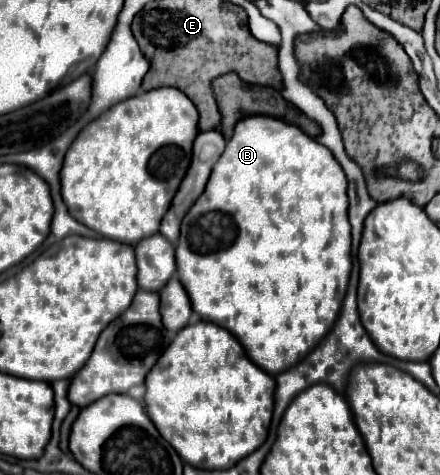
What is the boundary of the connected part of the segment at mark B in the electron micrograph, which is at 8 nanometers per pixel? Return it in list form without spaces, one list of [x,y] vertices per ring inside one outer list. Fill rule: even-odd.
[[[262,115],[246,117],[242,119],[236,129],[232,139],[226,145],[226,151],[220,155],[218,163],[214,165],[214,171],[210,175],[210,181],[204,189],[204,193],[198,197],[194,207],[188,211],[186,219],[182,221],[182,233],[178,239],[176,247],[176,265],[178,265],[178,277],[182,279],[182,285],[186,291],[190,291],[190,301],[194,303],[194,311],[204,319],[218,323],[220,327],[228,327],[228,331],[242,343],[246,355],[258,363],[266,373],[278,375],[296,363],[300,363],[318,343],[330,333],[334,323],[338,321],[348,281],[350,281],[350,271],[352,271],[352,233],[350,233],[350,221],[348,221],[348,183],[346,175],[340,167],[340,163],[334,159],[332,151],[324,145],[320,145],[316,139],[308,137],[304,131],[300,131],[294,125],[288,125],[282,119],[270,119]]]

